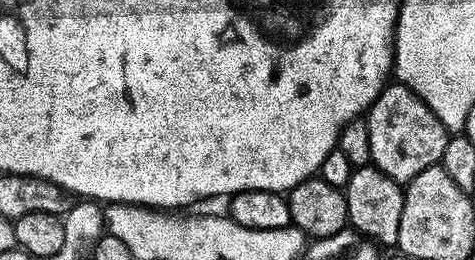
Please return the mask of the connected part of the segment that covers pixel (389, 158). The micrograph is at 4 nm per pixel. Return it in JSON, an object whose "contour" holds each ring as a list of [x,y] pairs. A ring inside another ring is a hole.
{"contour":[[[400,83],[386,84],[369,106],[367,120],[371,135],[371,162],[376,169],[383,171],[383,175],[398,183],[407,183],[415,179],[419,171],[427,171],[427,167],[438,164],[451,136],[443,123],[439,123],[435,111]]]}

